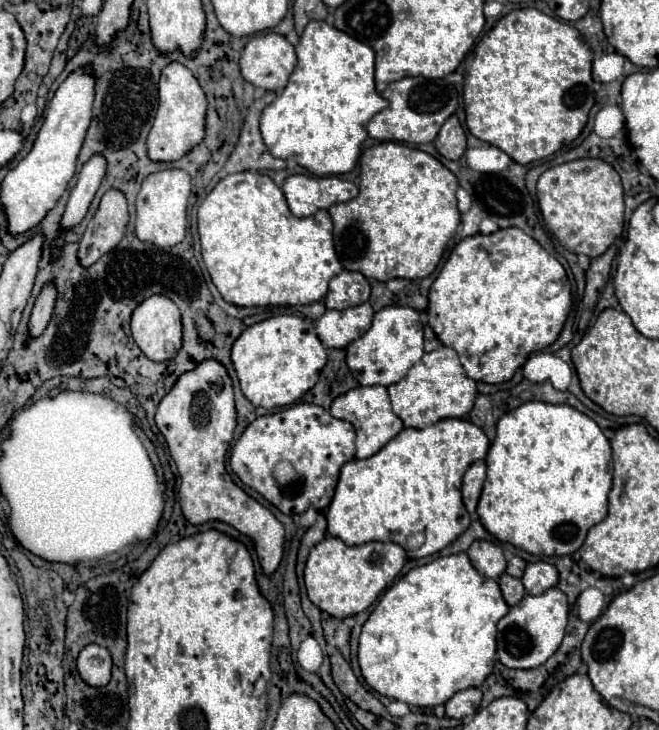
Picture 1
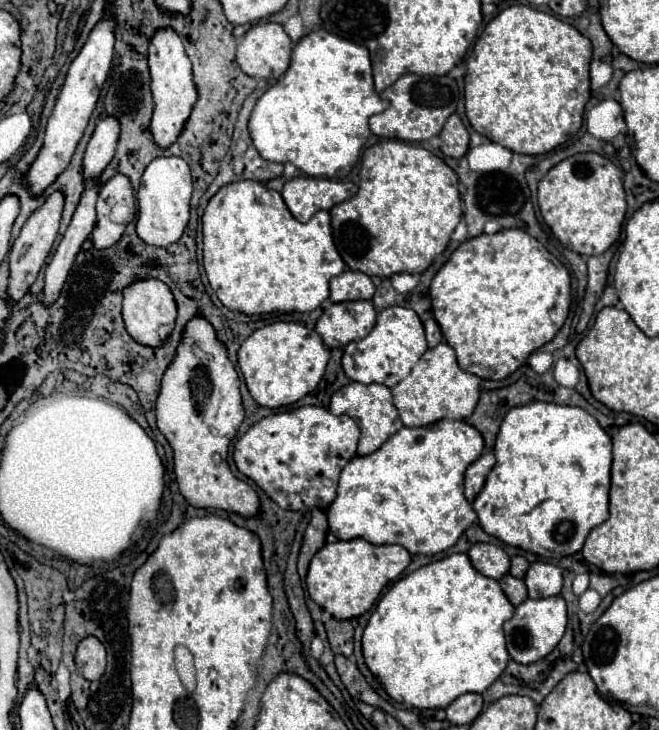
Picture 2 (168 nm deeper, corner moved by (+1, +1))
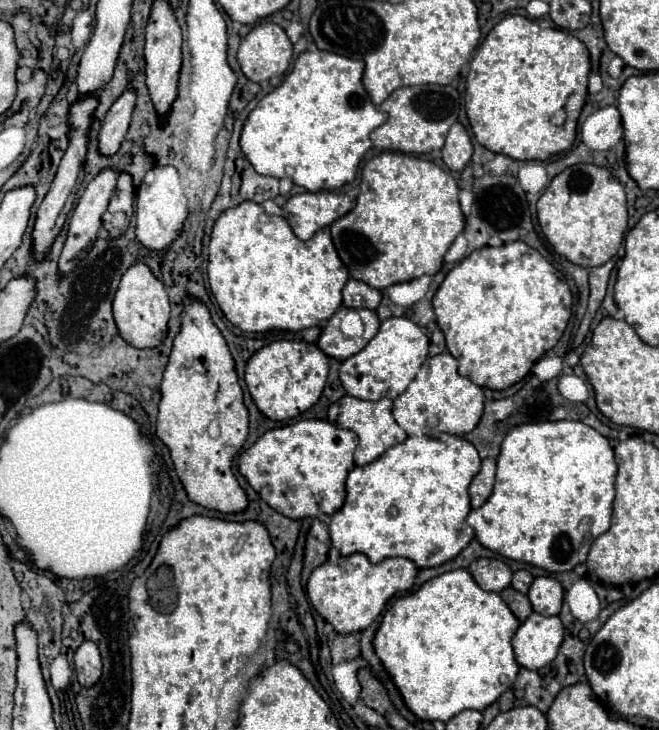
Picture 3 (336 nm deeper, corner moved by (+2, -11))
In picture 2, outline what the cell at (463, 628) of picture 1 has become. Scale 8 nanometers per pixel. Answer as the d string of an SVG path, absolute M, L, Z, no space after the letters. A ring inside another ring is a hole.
M450 554L442 560L436 560L436 562L430 562L418 570L414 570L412 574L400 578L398 582L394 582L388 592L380 598L380 602L376 604L376 610L372 612L370 620L368 620L368 626L364 630L364 636L362 636L362 652L364 652L364 660L366 660L366 666L368 670L372 672L372 676L380 682L380 686L386 690L386 694L400 702L400 704L406 704L406 706L412 706L412 708L446 708L454 698L458 698L460 694L466 694L466 692L484 692L506 668L510 656L506 652L506 640L504 640L504 632L502 632L502 624L514 616L514 606L508 602L506 594L502 592L500 584L494 580L494 578L486 578L482 576L478 570L474 570L474 566L470 564L468 556L466 554Z

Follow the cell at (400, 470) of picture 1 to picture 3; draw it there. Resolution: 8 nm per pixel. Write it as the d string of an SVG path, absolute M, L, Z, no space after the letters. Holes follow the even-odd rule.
M439 434L437 438L407 438L405 442L395 444L375 462L355 466L349 472L345 504L329 522L333 546L341 556L351 556L355 552L365 554L371 564L389 556L403 556L413 560L419 568L429 568L455 558L474 538L473 528L469 528L466 518L471 510L469 484L479 468L481 458L475 446L461 436Z

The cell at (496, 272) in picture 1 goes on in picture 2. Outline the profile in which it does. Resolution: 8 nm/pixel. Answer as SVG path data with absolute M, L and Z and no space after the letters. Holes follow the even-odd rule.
M520 228L500 230L492 236L480 234L462 242L436 272L430 284L430 298L434 320L440 324L444 340L456 350L460 368L478 378L504 380L562 328L570 310L570 274L566 266L528 232Z

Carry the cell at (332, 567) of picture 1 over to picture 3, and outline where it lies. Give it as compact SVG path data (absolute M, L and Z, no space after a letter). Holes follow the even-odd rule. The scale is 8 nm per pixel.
M351 554L343 564L325 562L313 570L307 582L307 596L313 608L339 632L361 632L373 624L383 612L385 604L397 592L405 592L413 586L417 566L407 558L385 558L379 564L371 564L363 554Z

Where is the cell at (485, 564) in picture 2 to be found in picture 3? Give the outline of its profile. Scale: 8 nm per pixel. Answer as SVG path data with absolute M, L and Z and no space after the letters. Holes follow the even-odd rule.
M479 558L471 562L469 572L475 578L475 582L489 592L501 592L511 584L511 576L513 576L511 568L495 558Z

